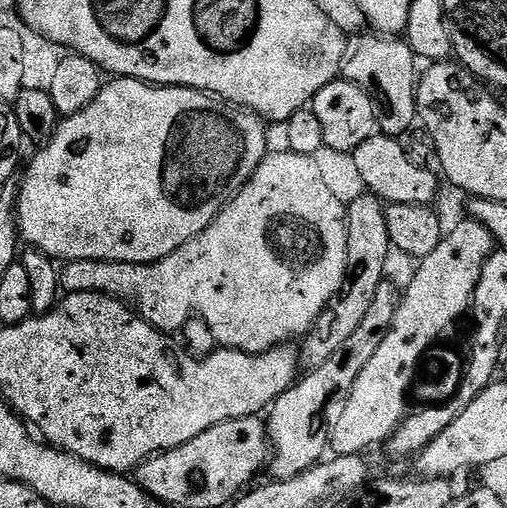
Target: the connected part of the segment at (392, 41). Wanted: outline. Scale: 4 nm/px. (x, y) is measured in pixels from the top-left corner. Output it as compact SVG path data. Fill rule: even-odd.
M375 32L351 35L340 66L343 81L353 82L372 97L375 104L376 128L381 134L399 139L418 122L416 112L416 83L418 81L418 59L408 47L407 41L396 36L381 36Z

